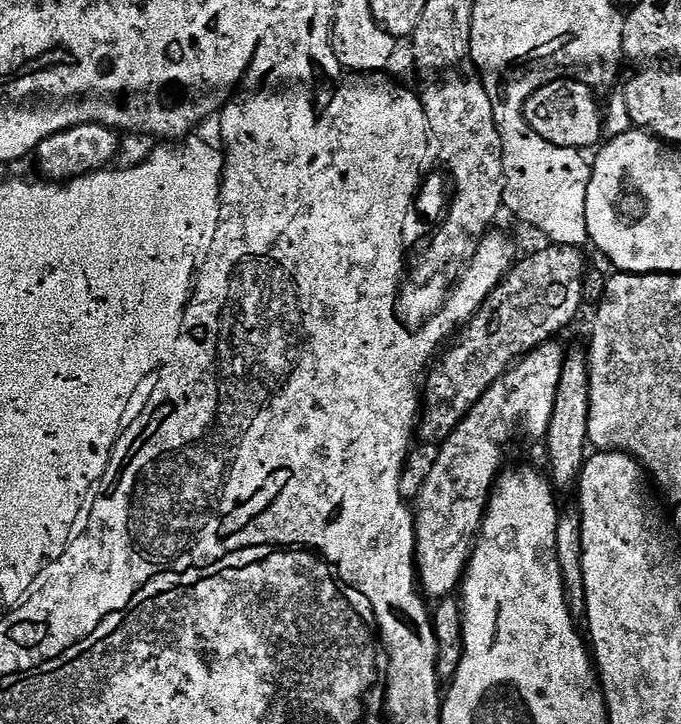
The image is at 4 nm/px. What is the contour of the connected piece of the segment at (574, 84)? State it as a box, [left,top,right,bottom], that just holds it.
[524,80,602,150]

